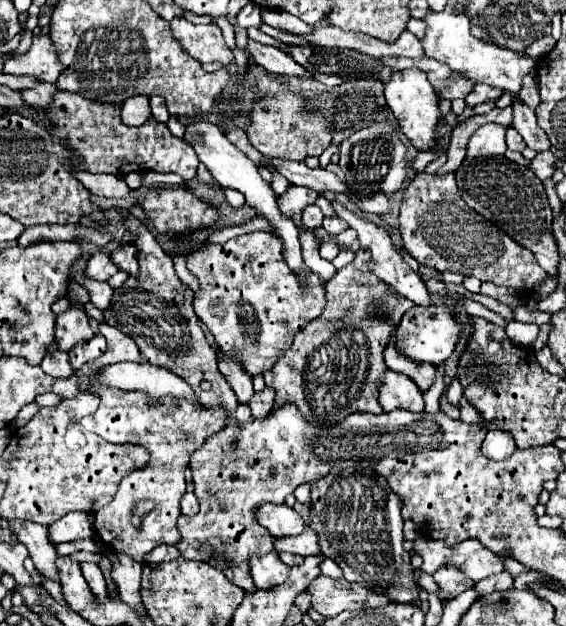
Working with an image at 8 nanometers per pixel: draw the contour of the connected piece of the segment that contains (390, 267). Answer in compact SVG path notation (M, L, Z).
M332 202L332 206L334 206L336 214L338 214L342 220L346 220L350 228L354 228L354 230L358 232L358 242L360 242L360 248L366 248L366 250L370 252L368 270L370 270L374 276L378 276L382 282L390 284L390 286L392 286L398 294L402 294L404 298L412 300L414 304L418 304L418 306L430 306L430 304L432 304L432 300L430 300L430 292L426 290L426 286L424 286L424 282L422 282L420 274L418 274L418 272L414 272L414 270L412 270L412 268L410 268L404 260L402 260L402 256L394 250L390 236L388 236L382 228L374 226L372 222L360 220L356 214L352 214L350 210L346 210L346 208L344 208L344 206L340 206L338 202Z

